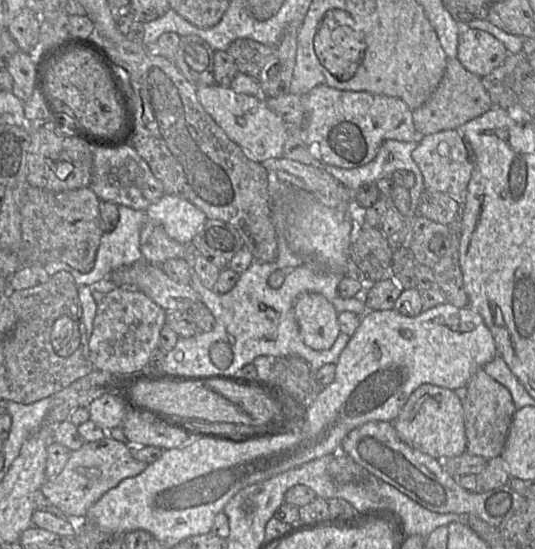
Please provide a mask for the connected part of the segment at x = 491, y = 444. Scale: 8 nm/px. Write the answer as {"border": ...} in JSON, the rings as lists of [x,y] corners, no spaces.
{"border":[[[483,368],[478,369],[465,386],[467,395],[462,406],[466,451],[487,460],[492,459],[501,454],[516,411],[511,394],[505,386],[487,375]]]}

